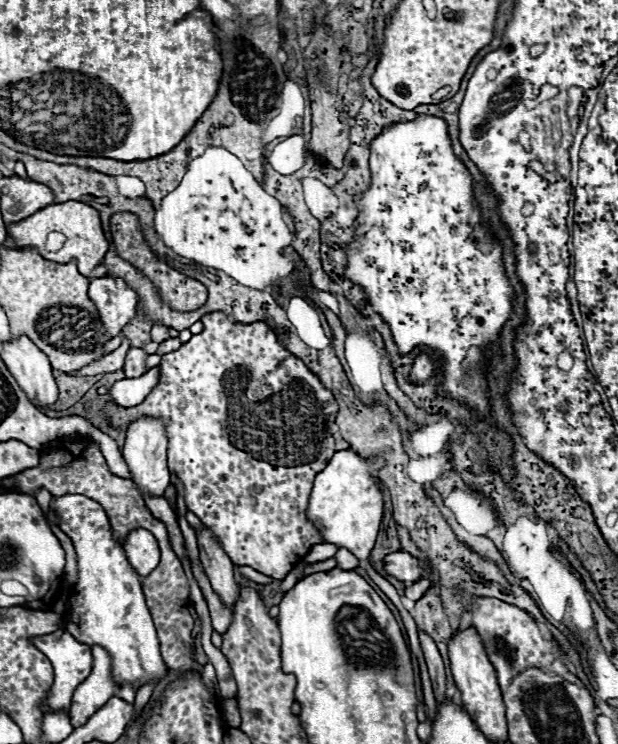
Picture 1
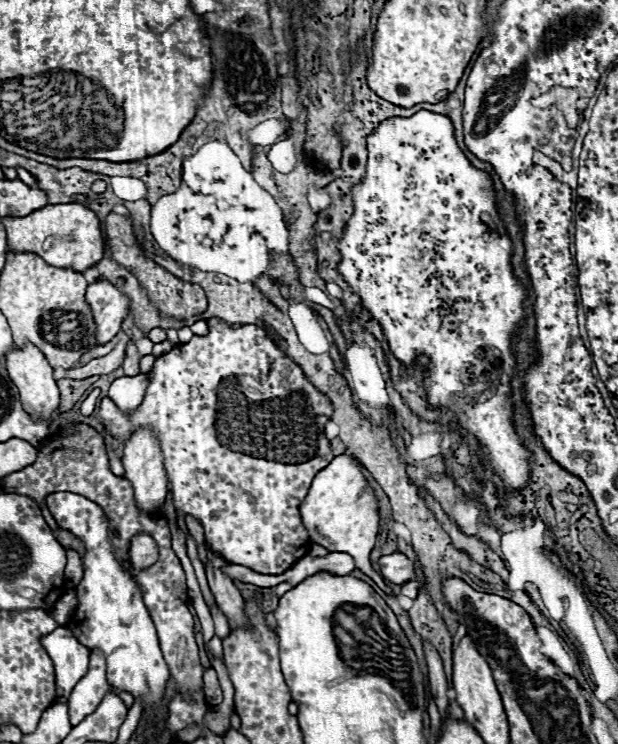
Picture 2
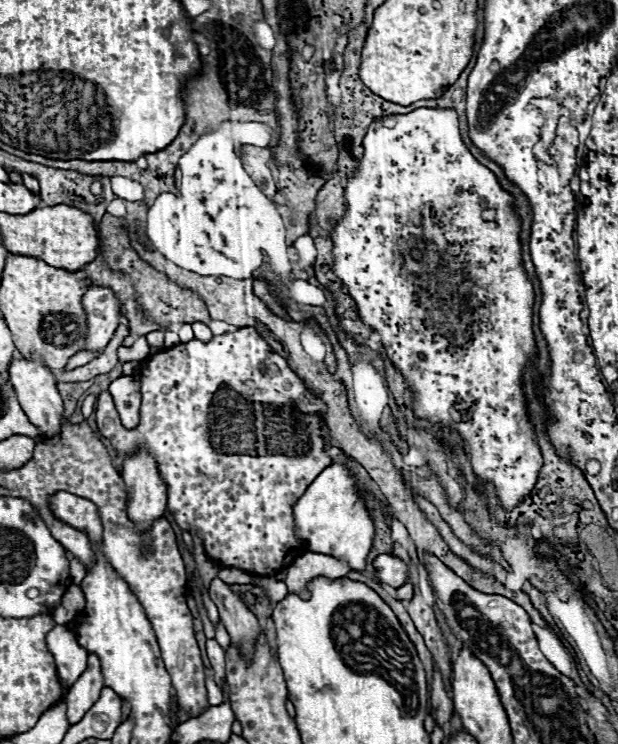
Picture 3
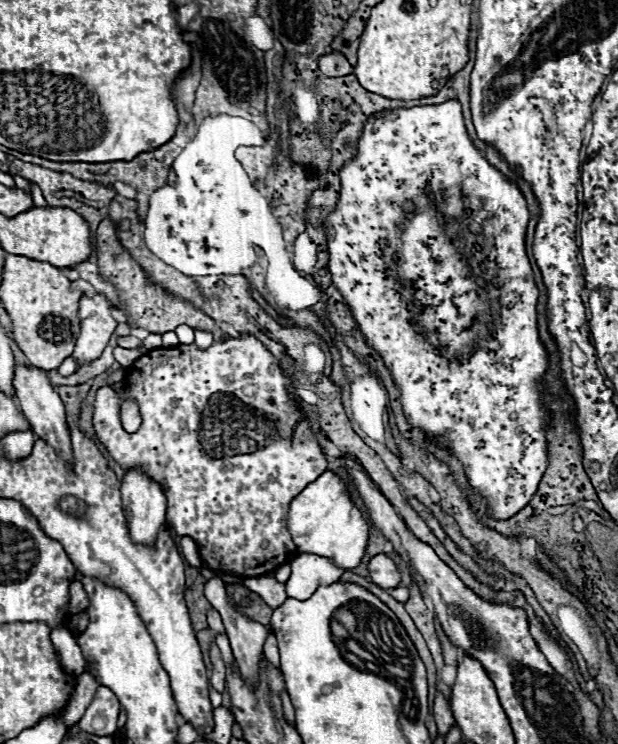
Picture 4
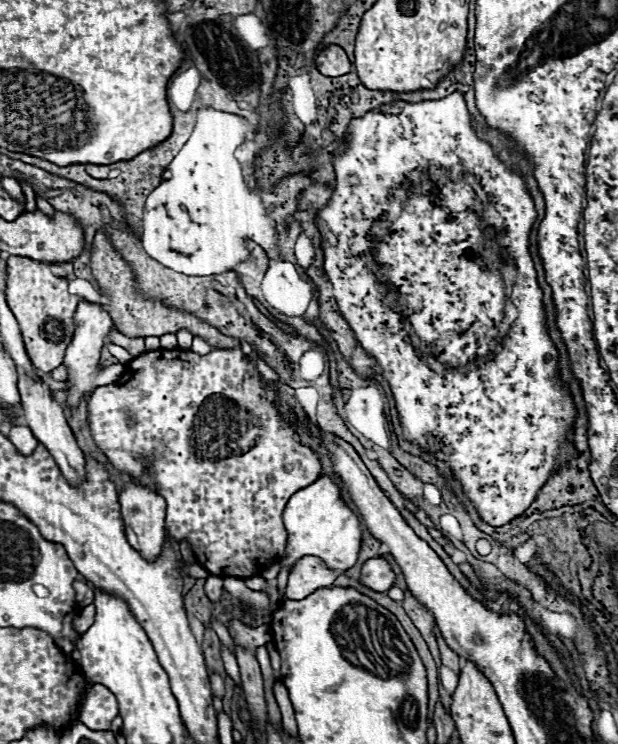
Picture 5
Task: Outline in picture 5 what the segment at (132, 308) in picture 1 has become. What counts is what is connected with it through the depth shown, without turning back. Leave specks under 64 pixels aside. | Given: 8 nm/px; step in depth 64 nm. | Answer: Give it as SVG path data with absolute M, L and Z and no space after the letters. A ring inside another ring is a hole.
M80 302L78 310L74 314L74 336L70 346L66 348L66 356L64 356L64 366L68 370L68 398L66 398L66 406L68 408L78 408L82 398L92 394L98 386L104 384L112 384L116 382L122 372L124 372L124 364L110 364L110 366L100 366L100 350L104 346L104 338L108 336L110 328L114 326L108 312L100 308L100 304L90 304L90 302Z

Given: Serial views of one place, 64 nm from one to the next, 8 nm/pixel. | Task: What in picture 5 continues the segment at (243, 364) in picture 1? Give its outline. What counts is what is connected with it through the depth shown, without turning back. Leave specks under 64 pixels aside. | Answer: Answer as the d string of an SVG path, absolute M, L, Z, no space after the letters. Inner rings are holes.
M160 348L160 350L136 356L130 364L126 364L124 374L114 384L96 388L87 402L89 427L98 450L104 452L104 456L110 460L110 464L118 472L126 474L136 484L156 490L166 500L166 506L168 506L166 534L168 534L168 538L172 538L176 542L188 540L198 564L202 564L214 576L228 574L228 576L236 576L236 578L252 578L254 574L260 574L262 570L266 570L270 560L274 564L282 556L284 544L286 544L286 532L284 532L284 524L282 524L282 510L284 510L286 502L290 500L292 494L296 494L298 490L316 482L318 474L320 474L318 456L308 446L294 442L294 438L292 438L296 432L294 426L290 426L276 408L278 400L280 400L280 392L266 388L268 380L264 380L260 376L260 372L256 370L256 366L254 366L256 360L260 360L260 356L254 356L254 354L248 356L242 352L242 348L212 350L206 356L198 356L192 350L182 350L182 348L174 348L174 350Z

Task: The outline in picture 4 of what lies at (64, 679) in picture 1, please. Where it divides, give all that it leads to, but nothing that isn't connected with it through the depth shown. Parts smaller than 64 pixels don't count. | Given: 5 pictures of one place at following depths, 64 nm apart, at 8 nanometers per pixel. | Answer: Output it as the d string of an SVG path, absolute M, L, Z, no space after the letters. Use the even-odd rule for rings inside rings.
M58 628L52 630L52 644L62 660L64 670L72 672L72 676L80 676L84 672L84 656L76 644L76 638L66 628Z

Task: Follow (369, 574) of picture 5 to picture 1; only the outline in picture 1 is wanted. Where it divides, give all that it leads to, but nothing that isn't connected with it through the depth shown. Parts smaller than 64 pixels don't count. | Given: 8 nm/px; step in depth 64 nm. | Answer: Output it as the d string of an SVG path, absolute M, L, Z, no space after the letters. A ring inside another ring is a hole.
M394 552L384 558L384 570L400 582L416 582L424 576L424 562L406 552Z

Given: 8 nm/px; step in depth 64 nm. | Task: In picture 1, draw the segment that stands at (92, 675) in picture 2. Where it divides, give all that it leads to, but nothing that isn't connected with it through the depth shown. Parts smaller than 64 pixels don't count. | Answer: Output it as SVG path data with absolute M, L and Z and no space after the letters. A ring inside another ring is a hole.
M92 646L92 658L94 662L90 676L78 684L72 696L70 722L74 728L84 724L84 720L88 720L88 716L92 716L92 712L96 712L96 708L100 708L100 704L104 704L104 700L116 692L116 684L110 674L112 662L108 652L104 652L100 646Z

